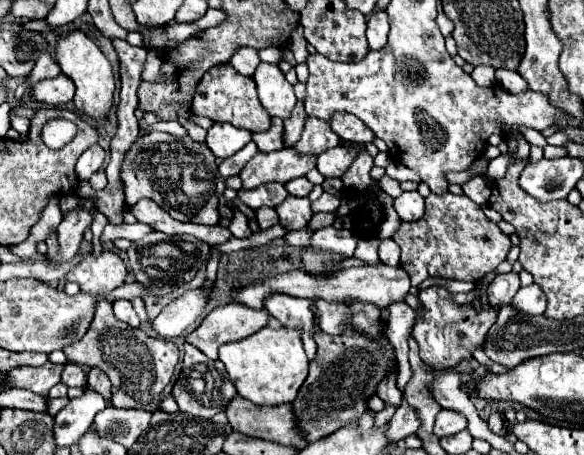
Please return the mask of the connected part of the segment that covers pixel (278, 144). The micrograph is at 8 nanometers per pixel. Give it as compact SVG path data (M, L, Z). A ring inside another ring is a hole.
M274 118L270 128L264 132L254 132L252 140L256 142L260 152L272 152L272 150L282 150L286 148L284 144L284 124L280 118Z

